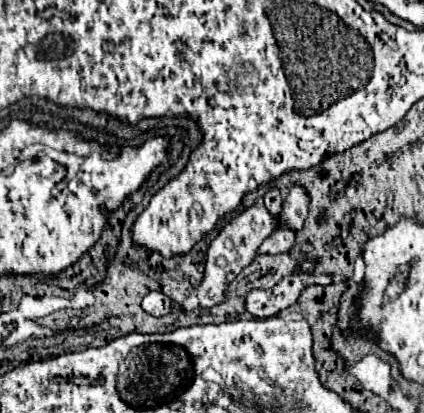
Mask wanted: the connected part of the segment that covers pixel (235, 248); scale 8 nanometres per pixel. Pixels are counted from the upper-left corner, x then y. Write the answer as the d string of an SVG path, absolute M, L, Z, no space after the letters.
M253 205L247 210L244 210L240 216L236 216L230 224L226 224L222 228L222 232L212 240L210 244L210 250L208 250L208 258L206 258L206 276L198 288L198 300L200 300L200 308L212 308L216 304L220 304L224 300L224 290L226 290L226 284L228 284L228 278L232 276L226 276L226 274L240 274L242 268L246 268L248 264L254 262L256 258L256 252L258 252L258 246L264 242L264 238L268 238L272 232L276 230L276 224L272 219L271 214L264 206Z

